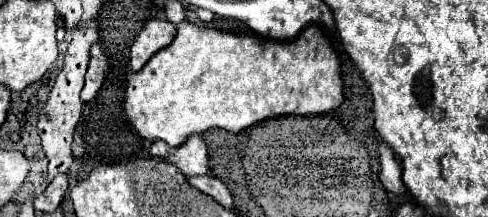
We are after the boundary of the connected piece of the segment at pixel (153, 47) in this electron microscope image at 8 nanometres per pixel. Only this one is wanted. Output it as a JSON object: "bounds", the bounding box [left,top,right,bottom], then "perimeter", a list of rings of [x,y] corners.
{"bounds":[130,19,176,71],"perimeter":[[[164,19],[148,21],[142,33],[136,37],[136,41],[130,47],[132,71],[140,71],[154,53],[168,47],[174,41],[174,35],[176,35],[176,27],[170,21],[164,21]]]}

